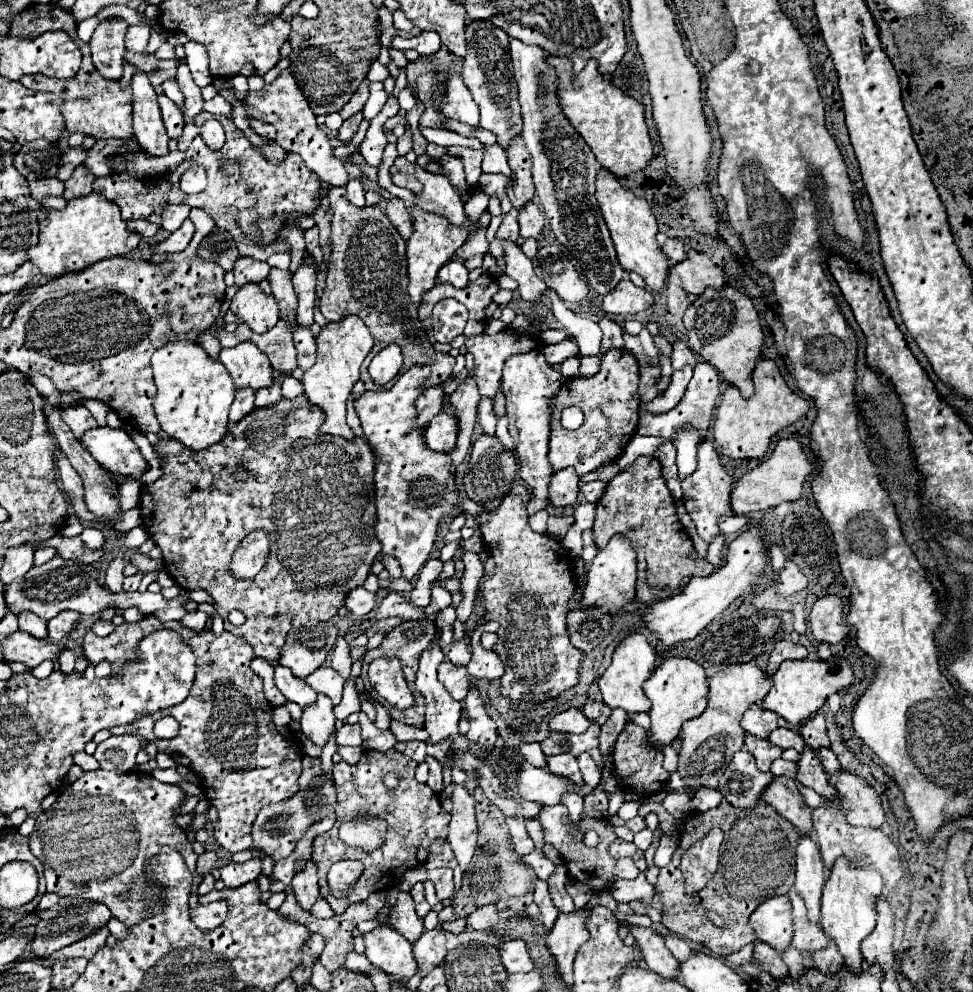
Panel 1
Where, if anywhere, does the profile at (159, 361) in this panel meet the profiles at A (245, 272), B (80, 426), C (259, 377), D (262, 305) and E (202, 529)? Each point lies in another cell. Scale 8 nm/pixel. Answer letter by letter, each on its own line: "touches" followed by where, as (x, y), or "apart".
A: apart
B: apart
C: touches (229, 372)
D: apart
E: touches (190, 447)

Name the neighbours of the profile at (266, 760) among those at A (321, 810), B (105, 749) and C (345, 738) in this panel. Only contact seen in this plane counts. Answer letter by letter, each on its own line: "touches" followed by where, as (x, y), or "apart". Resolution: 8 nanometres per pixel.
A: touches (277, 801)
B: touches (127, 732)
C: apart

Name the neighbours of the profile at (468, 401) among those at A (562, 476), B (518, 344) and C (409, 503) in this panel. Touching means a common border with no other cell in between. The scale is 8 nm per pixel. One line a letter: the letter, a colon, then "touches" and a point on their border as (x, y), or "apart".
A: apart
B: touches (472, 375)
C: touches (451, 464)

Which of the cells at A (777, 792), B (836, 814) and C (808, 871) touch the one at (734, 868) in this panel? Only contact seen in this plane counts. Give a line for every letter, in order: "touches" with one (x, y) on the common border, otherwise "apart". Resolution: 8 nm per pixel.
A: touches (780, 815)
B: apart
C: touches (794, 860)

